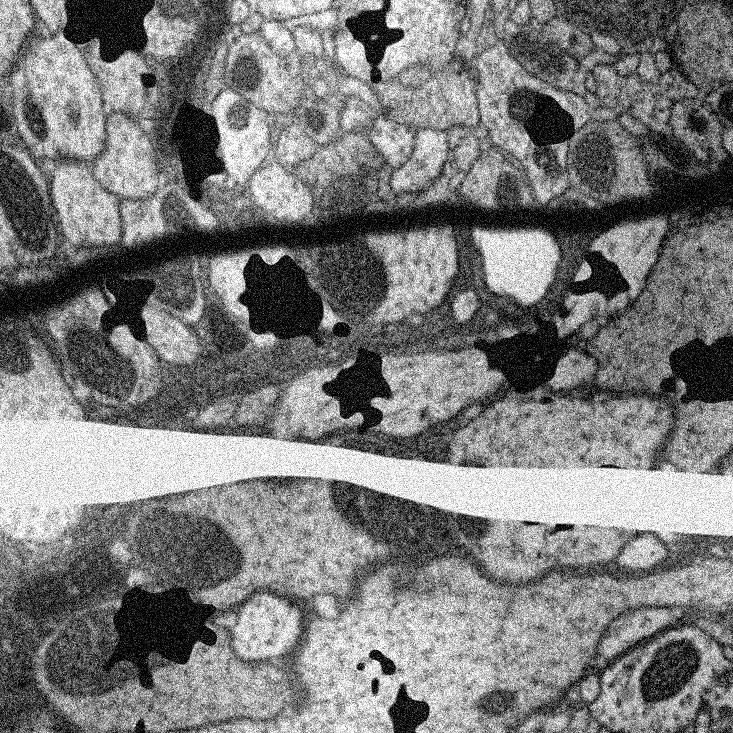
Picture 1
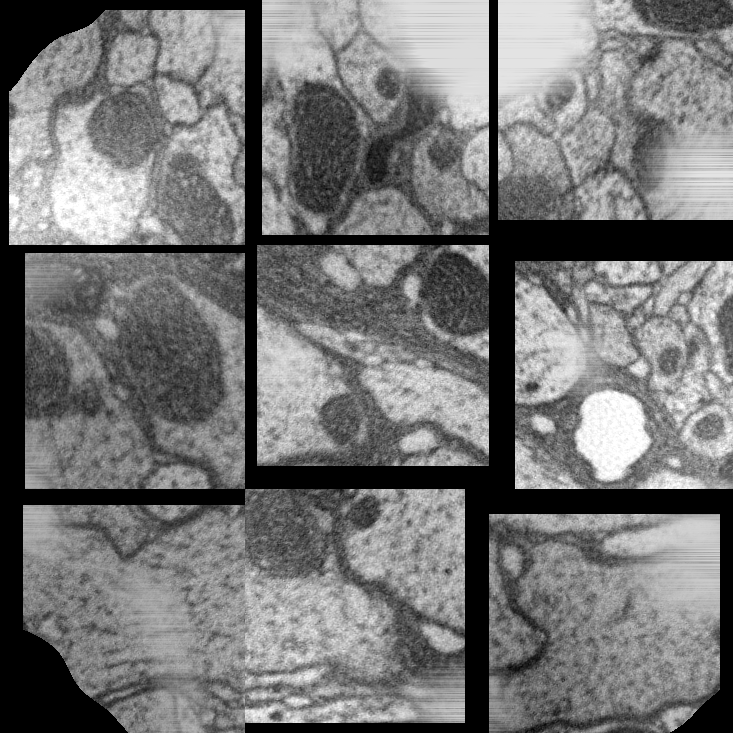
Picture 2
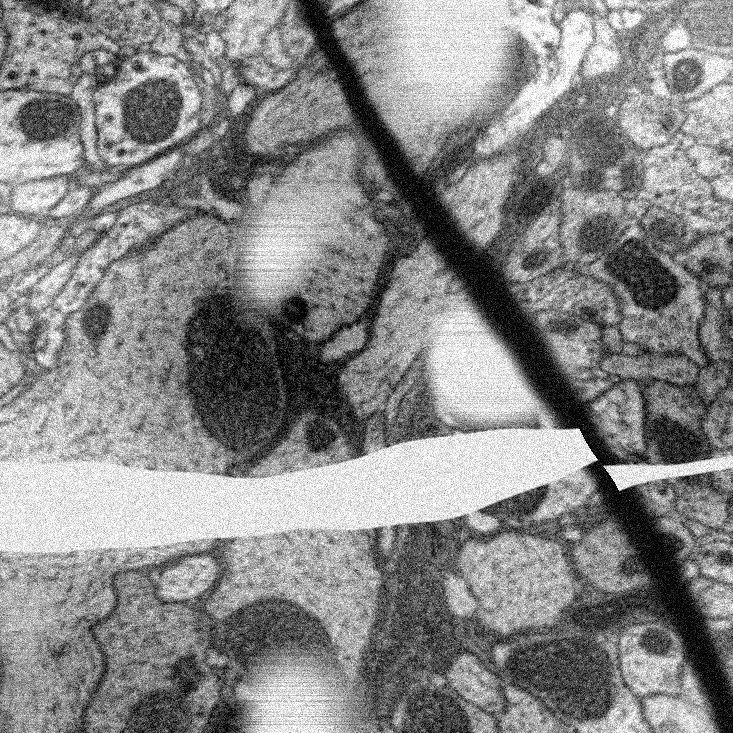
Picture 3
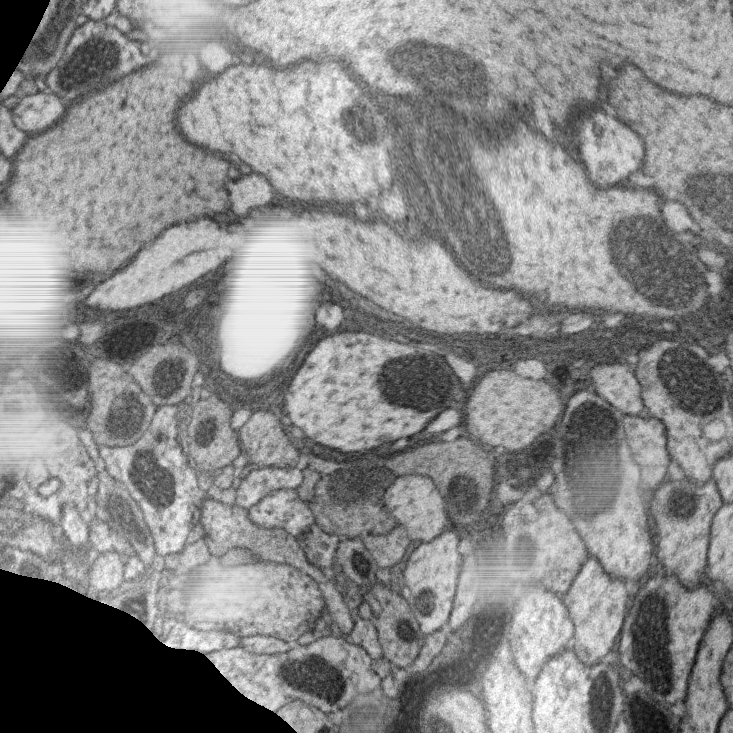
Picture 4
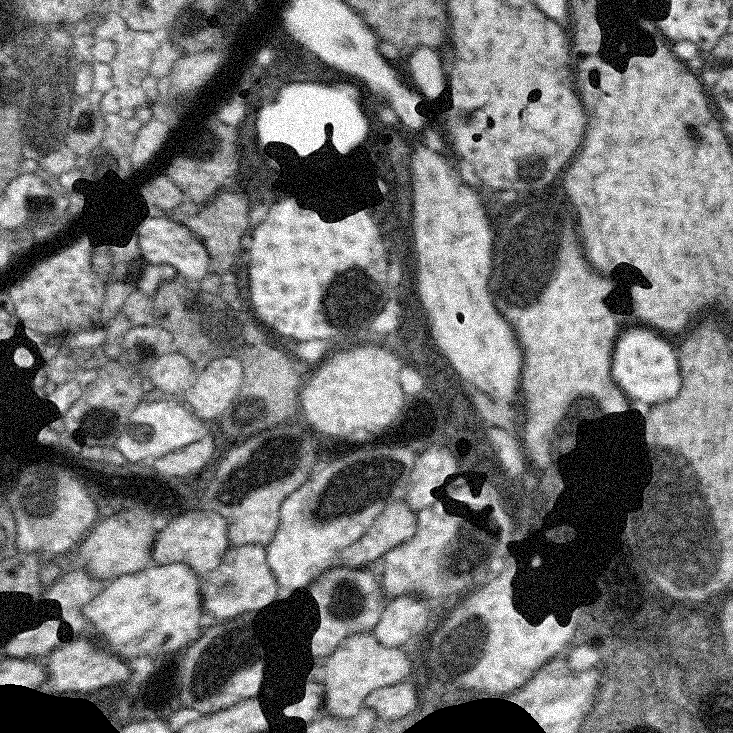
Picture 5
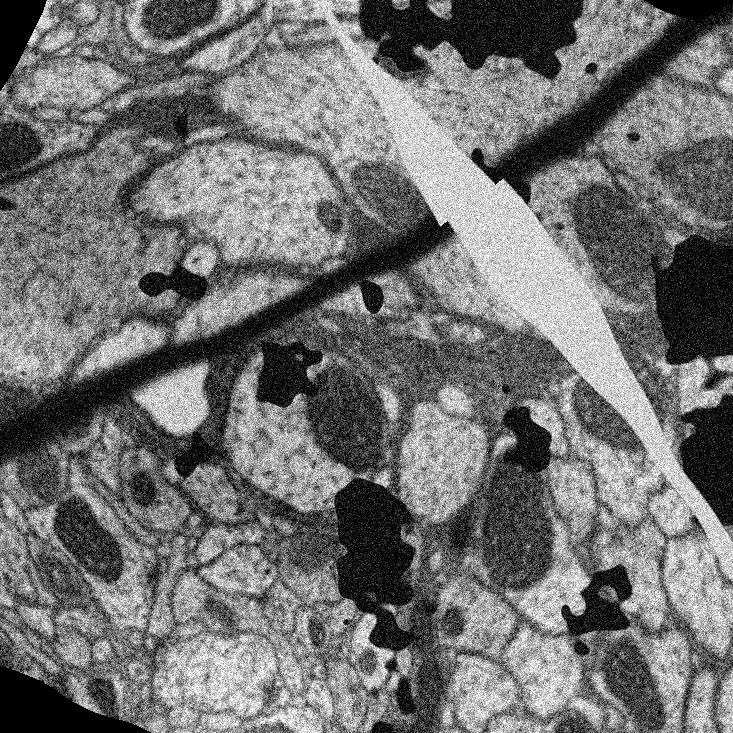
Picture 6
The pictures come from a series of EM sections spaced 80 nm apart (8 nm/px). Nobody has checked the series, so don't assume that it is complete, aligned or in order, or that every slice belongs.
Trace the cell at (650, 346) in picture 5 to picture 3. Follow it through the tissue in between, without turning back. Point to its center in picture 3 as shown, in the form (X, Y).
(189, 579)

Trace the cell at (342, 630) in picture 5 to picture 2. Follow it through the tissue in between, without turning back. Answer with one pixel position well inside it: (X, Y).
(235, 74)

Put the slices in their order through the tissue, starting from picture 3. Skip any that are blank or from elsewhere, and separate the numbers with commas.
3, 2, 6, 4, 1, 5

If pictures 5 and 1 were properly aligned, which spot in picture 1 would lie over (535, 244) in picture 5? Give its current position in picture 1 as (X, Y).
(402, 518)

